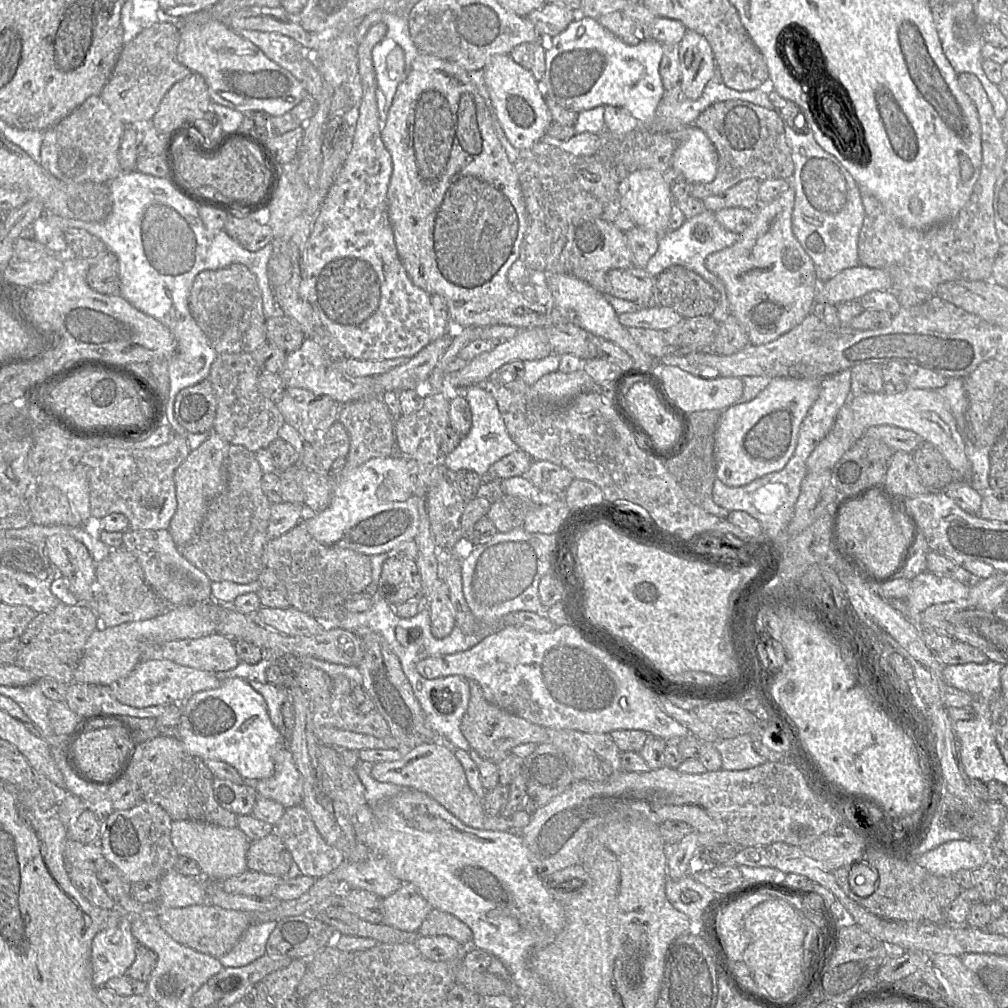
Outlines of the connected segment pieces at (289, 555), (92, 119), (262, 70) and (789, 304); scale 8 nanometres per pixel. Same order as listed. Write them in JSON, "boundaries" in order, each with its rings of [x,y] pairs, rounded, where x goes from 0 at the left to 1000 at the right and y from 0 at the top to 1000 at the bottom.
{"boundaries":[[[[302,514],[280,532],[266,535],[256,576],[262,583],[278,586],[287,596],[288,602],[311,610],[317,605],[341,600],[349,591],[367,585],[367,553],[315,538],[307,529]]],[[[99,94],[89,95],[55,125],[44,130],[40,163],[65,182],[108,182],[120,172],[118,146],[125,127]]],[[[215,19],[204,24],[180,26],[176,59],[190,72],[202,76],[209,100],[240,111],[243,115],[249,115],[249,111],[254,110],[266,115],[281,114],[305,94],[301,82],[286,69],[267,59],[253,44]]],[[[785,185],[768,198],[753,202],[748,208],[746,221],[733,233],[731,239],[700,257],[701,267],[719,284],[724,313],[729,313],[738,323],[745,342],[761,341],[788,326],[805,312],[810,300],[813,280],[808,262],[786,228],[788,197],[789,189]]]]}

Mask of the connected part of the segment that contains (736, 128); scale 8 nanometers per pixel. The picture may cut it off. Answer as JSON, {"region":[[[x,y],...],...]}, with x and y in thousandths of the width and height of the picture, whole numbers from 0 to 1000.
{"region":[[[722,99],[707,103],[701,107],[688,124],[694,127],[707,142],[712,153],[712,166],[711,173],[705,181],[686,183],[686,195],[697,198],[700,195],[715,192],[743,177],[749,177],[753,180],[785,178],[788,172],[786,150],[779,136],[779,121],[769,109],[737,99]]]}

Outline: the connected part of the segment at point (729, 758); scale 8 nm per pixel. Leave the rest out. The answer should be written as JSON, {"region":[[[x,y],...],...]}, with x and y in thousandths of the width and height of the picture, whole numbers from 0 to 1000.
{"region":[[[744,728],[723,733],[711,733],[708,740],[715,749],[717,764],[744,763],[761,755],[747,742]]]}

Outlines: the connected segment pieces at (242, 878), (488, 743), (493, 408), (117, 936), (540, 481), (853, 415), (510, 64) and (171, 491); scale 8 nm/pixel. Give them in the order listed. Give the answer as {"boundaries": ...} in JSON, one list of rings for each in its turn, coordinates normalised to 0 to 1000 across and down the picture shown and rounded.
{"boundaries":[[[[244,863],[235,869],[220,873],[220,880],[229,887],[264,890],[271,888],[280,873],[277,869]]],[[[465,675],[466,693],[456,718],[456,724],[467,742],[477,751],[496,757],[507,744],[521,737],[545,737],[545,722],[528,717],[483,695],[475,679]]],[[[469,382],[450,390],[459,391],[463,397],[468,411],[468,421],[464,431],[458,433],[455,441],[445,450],[438,452],[438,460],[449,468],[466,466],[478,472],[484,469],[490,459],[513,447],[515,443],[502,427],[491,395],[479,382]]],[[[122,908],[113,920],[94,928],[90,939],[91,975],[103,979],[112,969],[124,967],[134,952],[138,938],[130,925],[128,908]]],[[[528,457],[518,472],[536,486],[552,490],[559,490],[570,475],[564,466],[545,457]]],[[[899,386],[889,391],[862,390],[844,393],[832,407],[820,433],[808,444],[800,456],[802,468],[824,466],[858,429],[866,423],[883,422],[903,427],[917,438],[925,440],[937,452],[951,475],[962,478],[964,460],[958,451],[958,439],[949,425],[943,407],[931,387]]],[[[505,54],[488,56],[481,64],[480,71],[486,98],[505,141],[516,150],[537,140],[543,133],[548,117],[537,92],[537,86],[529,73],[513,63]]],[[[172,429],[171,436],[157,443],[122,445],[98,442],[88,445],[80,453],[79,459],[86,465],[90,512],[100,515],[110,509],[120,509],[126,513],[128,525],[167,525],[176,504],[173,468],[188,447],[185,433],[174,432]]]]}

